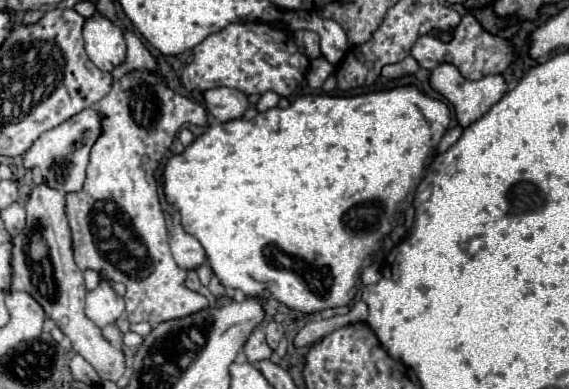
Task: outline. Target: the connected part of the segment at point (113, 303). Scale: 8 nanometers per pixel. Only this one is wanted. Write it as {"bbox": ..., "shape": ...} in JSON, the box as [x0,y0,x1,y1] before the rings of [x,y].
{"bbox":[86,277,124,327],"shape":[[[100,277],[100,283],[94,291],[86,293],[86,317],[98,327],[114,323],[124,311],[124,299],[112,289],[112,283]]]}

